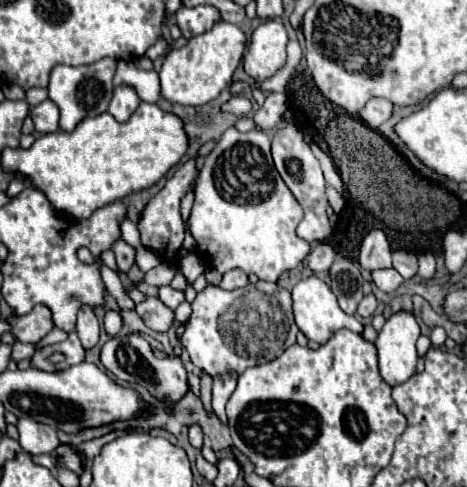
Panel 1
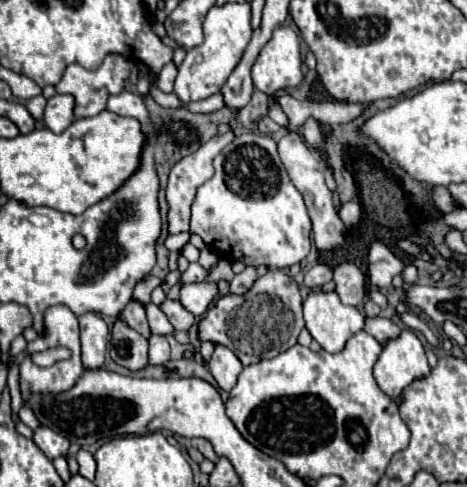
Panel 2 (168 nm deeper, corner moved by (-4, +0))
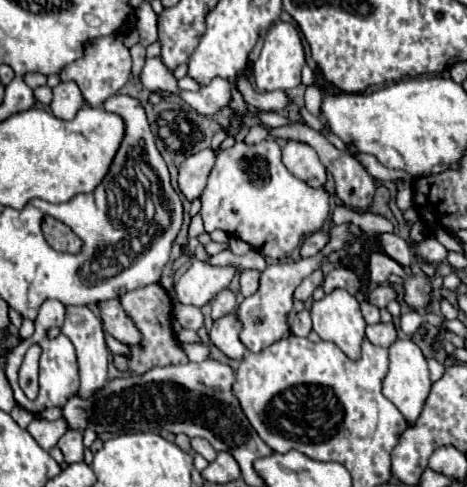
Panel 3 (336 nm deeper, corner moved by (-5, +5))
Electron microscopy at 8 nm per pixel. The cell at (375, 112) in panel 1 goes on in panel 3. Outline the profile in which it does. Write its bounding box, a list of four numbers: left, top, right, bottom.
[238,78,290,112]

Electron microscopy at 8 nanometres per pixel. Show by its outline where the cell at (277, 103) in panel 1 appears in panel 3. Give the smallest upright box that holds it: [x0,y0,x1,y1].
[246,124,270,144]

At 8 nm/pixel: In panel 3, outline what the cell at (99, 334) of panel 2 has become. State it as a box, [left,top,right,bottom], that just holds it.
[62,306,108,396]

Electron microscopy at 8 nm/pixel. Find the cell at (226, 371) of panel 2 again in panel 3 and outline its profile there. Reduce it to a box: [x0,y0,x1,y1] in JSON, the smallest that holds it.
[210,314,248,360]

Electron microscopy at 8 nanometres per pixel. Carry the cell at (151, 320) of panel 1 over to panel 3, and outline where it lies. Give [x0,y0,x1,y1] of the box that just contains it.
[174,304,204,330]

